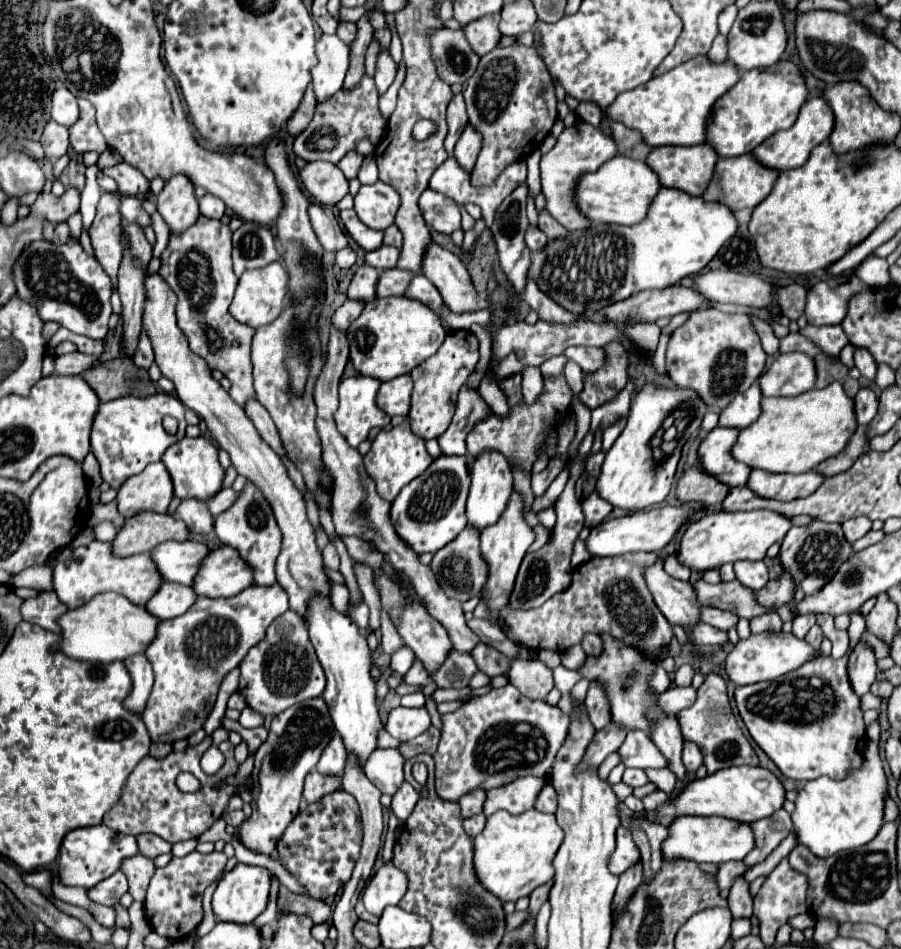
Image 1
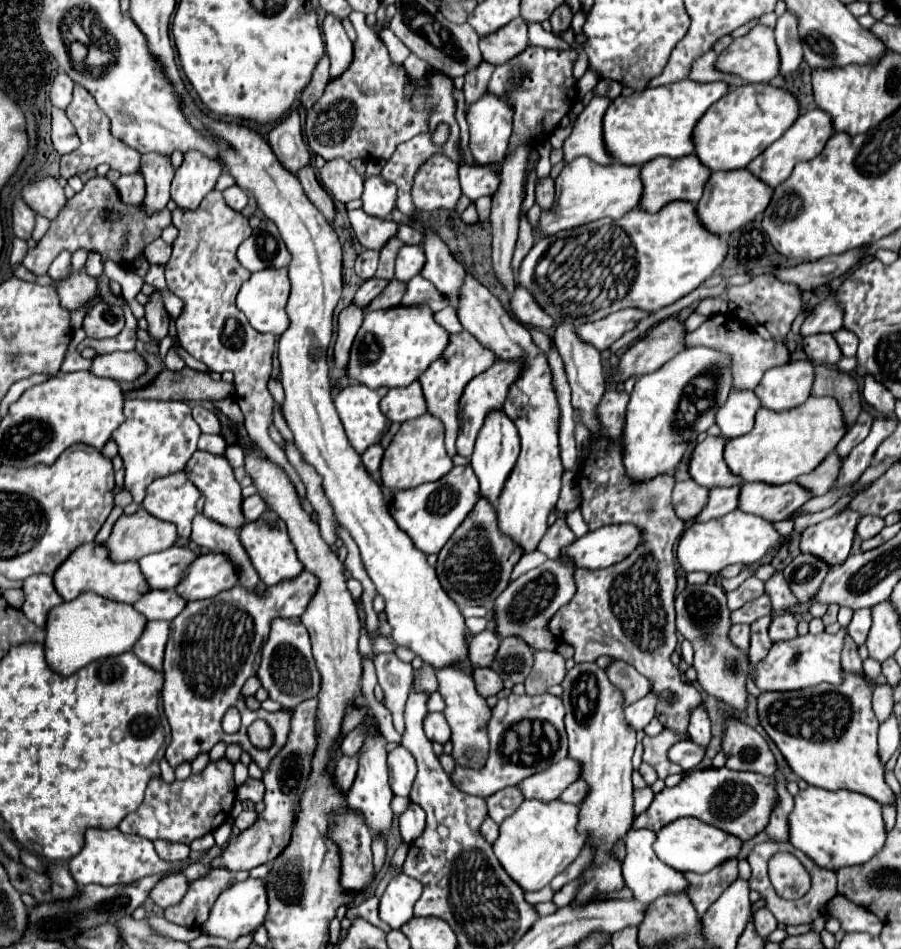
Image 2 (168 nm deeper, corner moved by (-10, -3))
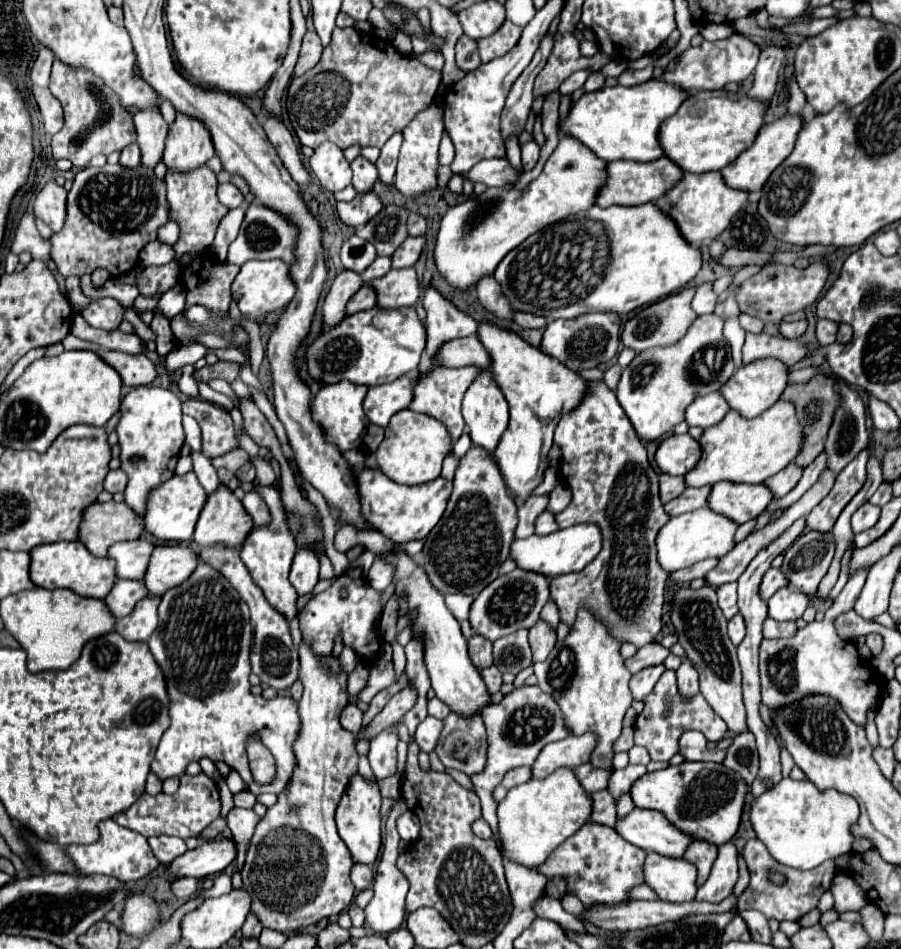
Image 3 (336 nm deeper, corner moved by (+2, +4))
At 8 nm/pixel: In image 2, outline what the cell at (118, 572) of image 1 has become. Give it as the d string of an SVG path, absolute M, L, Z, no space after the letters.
M85 543L79 549L75 549L71 553L71 557L67 557L67 561L63 561L63 565L59 565L59 571L55 569L53 585L65 601L71 601L85 591L93 591L105 599L133 605L133 601L137 601L143 593L149 591L147 581L143 581L143 575L139 573L137 561L113 563L109 559L109 551L105 549L105 545L99 545L99 543Z

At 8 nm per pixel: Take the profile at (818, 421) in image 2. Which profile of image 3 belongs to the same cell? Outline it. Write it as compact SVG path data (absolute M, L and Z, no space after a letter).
M787 400L775 402L757 418L743 418L737 410L729 410L723 422L707 428L699 438L703 458L691 474L685 476L687 486L713 486L715 482L747 482L761 484L785 466L793 464L805 442L805 430L799 424L795 404Z

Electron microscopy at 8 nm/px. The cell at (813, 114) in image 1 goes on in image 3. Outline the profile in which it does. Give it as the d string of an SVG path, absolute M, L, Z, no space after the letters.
M789 112L785 116L769 122L769 124L763 124L759 134L757 134L757 140L753 142L753 146L747 148L729 166L725 166L721 170L725 182L731 188L739 188L739 190L747 190L747 192L761 190L763 184L767 182L769 174L791 154L791 150L795 146L795 140L797 140L797 134L799 134L801 128L803 128L803 116L801 114L789 114Z

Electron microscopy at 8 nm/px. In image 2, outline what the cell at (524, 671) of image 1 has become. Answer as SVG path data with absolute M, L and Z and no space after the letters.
M535 651L535 665L525 681L527 695L545 693L547 687L559 685L565 677L565 659L557 651Z

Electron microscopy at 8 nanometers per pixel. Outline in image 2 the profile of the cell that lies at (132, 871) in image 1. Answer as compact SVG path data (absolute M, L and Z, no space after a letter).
M171 875L171 877L165 877L161 879L153 891L151 891L151 899L159 905L159 907L171 907L171 905L177 905L183 895L187 893L187 885L189 885L189 879L185 875Z

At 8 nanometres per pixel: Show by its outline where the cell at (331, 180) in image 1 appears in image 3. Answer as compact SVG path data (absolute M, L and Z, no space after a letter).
M323 142L323 146L315 148L311 172L329 192L339 192L351 184L351 166L333 142Z

